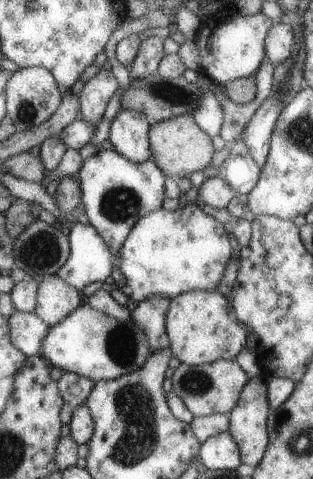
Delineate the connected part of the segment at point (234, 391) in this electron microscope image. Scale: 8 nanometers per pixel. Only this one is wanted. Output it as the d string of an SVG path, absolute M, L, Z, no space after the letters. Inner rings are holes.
M216 360L206 365L180 363L170 379L170 390L176 392L195 417L216 413L224 414L234 410L239 404L240 395L249 378L235 360Z

